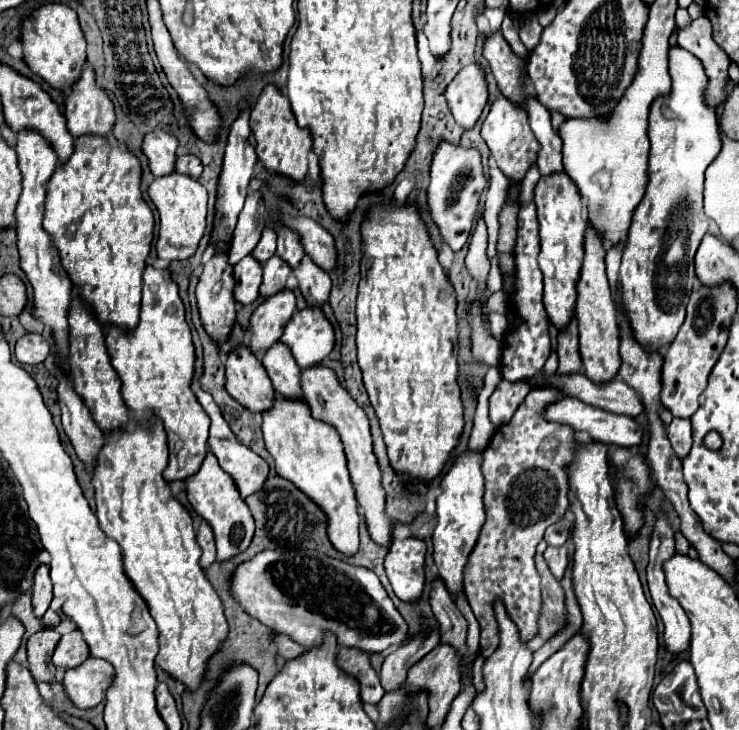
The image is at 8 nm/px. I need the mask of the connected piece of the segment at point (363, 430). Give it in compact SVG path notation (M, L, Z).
M314 365L314 367L302 369L300 385L304 391L304 399L312 409L312 415L316 419L322 419L322 421L334 425L340 433L340 439L344 443L344 453L348 459L348 467L350 467L350 477L356 485L356 497L358 497L360 507L364 509L368 531L370 531L372 539L378 545L390 545L392 519L384 513L384 489L380 485L380 469L378 469L376 457L372 453L370 425L368 425L366 413L362 411L362 407L358 407L358 403L350 397L350 393L340 385L334 369L330 369L330 367Z

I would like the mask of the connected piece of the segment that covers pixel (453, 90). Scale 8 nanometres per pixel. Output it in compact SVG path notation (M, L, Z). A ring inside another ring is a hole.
M476 65L464 67L450 81L444 97L448 101L448 107L456 123L462 125L464 129L472 129L488 101L488 87L486 87L484 71Z

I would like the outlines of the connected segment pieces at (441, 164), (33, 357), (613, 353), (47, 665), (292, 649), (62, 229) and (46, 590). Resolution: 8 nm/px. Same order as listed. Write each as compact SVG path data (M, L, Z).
M440 143L430 167L428 207L432 211L434 223L440 227L442 239L448 241L454 251L462 249L472 233L474 217L478 213L480 193L484 189L486 189L486 175L482 173L480 153L474 149L462 149L450 143Z
M28 333L22 339L18 339L14 355L20 363L42 363L46 359L46 355L50 353L50 341L44 335L38 333Z
M588 221L586 235L584 235L584 259L582 259L584 263L580 269L580 279L576 283L576 291L578 291L576 317L580 323L580 355L586 367L586 377L590 377L592 381L610 381L620 367L618 313L612 301L608 277L606 277L604 257L606 257L606 249L602 243L602 235Z
M52 629L38 631L28 639L28 663L36 683L54 681L56 667L52 663L52 653L58 641L60 641L60 635L54 633Z
M274 635L274 645L276 645L276 649L278 649L278 653L284 657L284 659L294 659L294 657L298 657L300 653L302 653L302 645L298 645L298 643L294 643L290 637L286 637L286 635Z
M82 135L82 137L76 137L74 139L74 153L68 161L60 163L58 169L54 171L54 177L50 177L50 181L46 183L46 217L44 217L44 229L54 237L54 245L58 247L60 251L60 259L62 259L62 265L66 269L66 273L70 275L72 283L78 287L78 293L80 297L92 305L98 321L102 325L108 325L108 323L114 323L122 329L134 329L138 325L138 313L140 313L140 299L142 299L142 271L144 271L144 261L150 253L150 243L152 243L152 237L154 237L154 213L152 209L148 207L148 203L144 201L142 197L142 191L140 191L140 181L142 181L142 165L140 165L140 159L128 149L128 145L124 141L118 141L114 137L108 137L108 135Z
M40 565L34 573L34 585L32 585L32 605L34 615L42 617L52 601L52 581L48 575L48 565Z

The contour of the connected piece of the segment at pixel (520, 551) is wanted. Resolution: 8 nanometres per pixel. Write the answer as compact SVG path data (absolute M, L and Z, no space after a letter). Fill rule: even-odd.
M534 387L516 409L510 423L494 431L484 451L486 523L464 569L464 595L482 629L482 657L490 657L498 645L498 623L492 613L494 599L504 601L506 611L518 625L524 641L530 641L538 629L540 575L534 567L534 555L544 531L560 521L568 509L568 481L564 467L570 463L574 449L574 431L568 425L550 423L540 417L542 407L556 399L556 389Z

